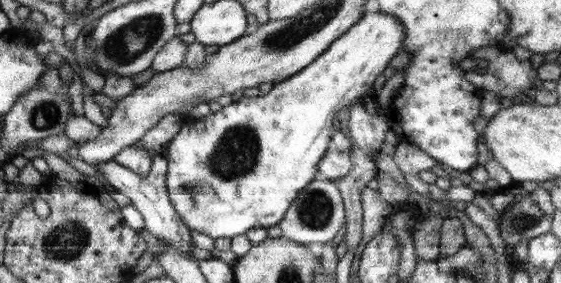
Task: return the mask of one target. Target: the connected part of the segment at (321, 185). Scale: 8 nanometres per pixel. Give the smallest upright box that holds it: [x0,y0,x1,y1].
[279,177,344,248]

